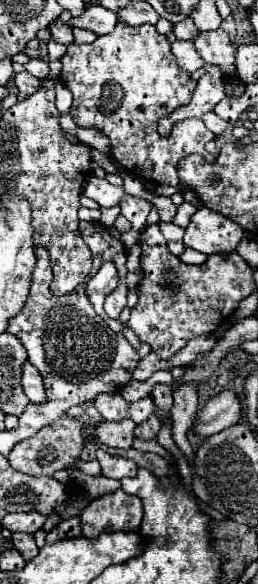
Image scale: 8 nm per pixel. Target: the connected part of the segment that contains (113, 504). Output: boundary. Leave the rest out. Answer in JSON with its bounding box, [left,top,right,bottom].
[80,489,142,539]

